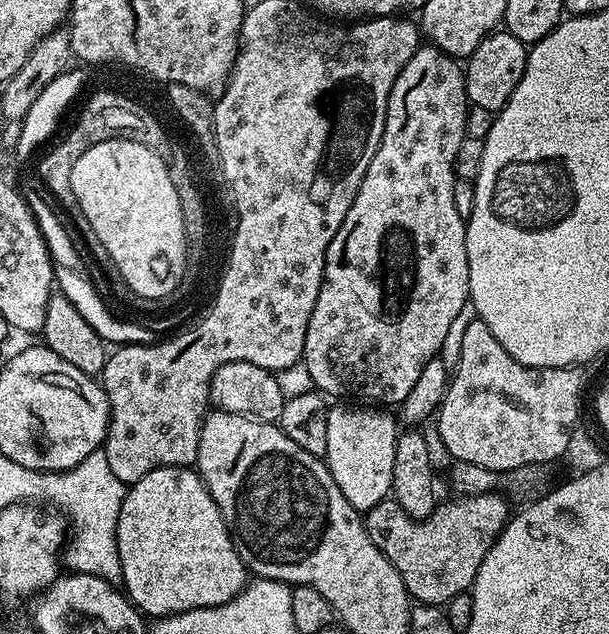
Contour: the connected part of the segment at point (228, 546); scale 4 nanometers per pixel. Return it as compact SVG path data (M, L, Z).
M191 467L150 470L146 478L131 485L124 493L122 510L118 514L116 541L123 591L148 618L225 604L233 600L250 580L250 573L232 544L232 536L214 498L204 489L200 473Z

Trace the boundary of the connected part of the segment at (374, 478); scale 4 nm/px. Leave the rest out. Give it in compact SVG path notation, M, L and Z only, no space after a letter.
M352 406L356 408L329 407L326 418L326 461L334 482L338 482L338 490L354 506L357 512L363 514L369 512L378 502L389 499L394 478L394 446L398 435L398 420L391 411L381 410L376 406Z

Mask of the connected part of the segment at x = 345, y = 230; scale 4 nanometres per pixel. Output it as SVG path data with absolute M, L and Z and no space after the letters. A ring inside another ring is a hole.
M421 46L415 54L402 66L394 86L390 90L386 122L382 130L382 142L370 158L370 166L362 178L362 186L358 186L358 194L354 194L354 202L350 210L346 210L346 218L342 226L338 226L338 234L330 242L324 255L324 277L318 290L318 302L314 302L314 310L310 314L310 326L306 326L306 342L302 363L310 374L313 385L321 393L332 396L353 396L356 402L371 402L376 406L399 406L410 394L414 382L422 374L422 366L426 362L437 359L442 342L446 342L446 334L450 330L454 317L460 313L462 306L470 303L468 287L470 286L470 262L466 254L466 221L458 218L458 210L454 210L454 186L456 155L458 146L462 146L467 130L470 101L468 91L464 89L464 68L453 57L441 52L439 48Z

